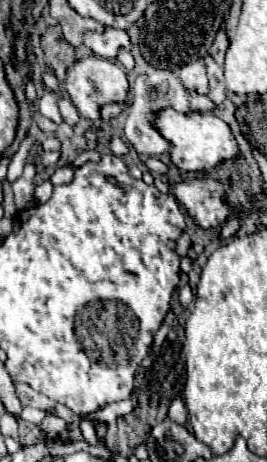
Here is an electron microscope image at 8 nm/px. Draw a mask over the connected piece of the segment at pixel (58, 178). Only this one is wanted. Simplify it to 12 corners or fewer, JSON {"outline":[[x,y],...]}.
{"outline":[[70,165],[56,169],[50,177],[52,185],[70,183],[74,169]]}

